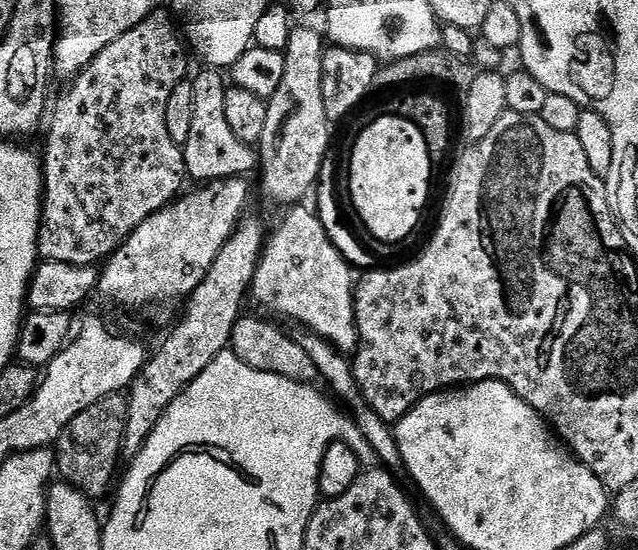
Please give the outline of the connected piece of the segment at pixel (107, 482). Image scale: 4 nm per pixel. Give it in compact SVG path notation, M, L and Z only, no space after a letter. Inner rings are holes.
M112 394L91 404L91 408L79 412L79 416L75 416L75 420L71 420L67 428L63 428L55 444L56 473L91 500L98 500L109 489L114 489L115 479L118 477L117 461L122 461L123 458L121 445L125 439L128 407L128 401L121 394Z

